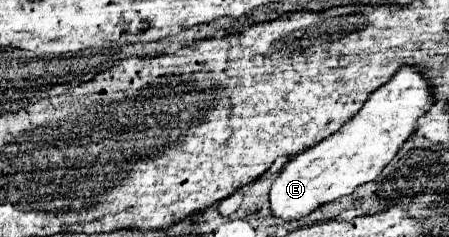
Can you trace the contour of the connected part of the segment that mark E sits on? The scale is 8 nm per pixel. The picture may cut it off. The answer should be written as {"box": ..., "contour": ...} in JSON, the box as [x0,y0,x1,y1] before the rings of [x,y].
{"box":[269,67,433,221],"contour":[[[401,67],[337,133],[289,159],[269,191],[271,213],[283,221],[297,221],[325,203],[351,195],[359,185],[375,181],[397,155],[399,147],[413,135],[417,119],[425,115],[431,105],[433,95],[425,77],[417,73],[417,67]]]}

